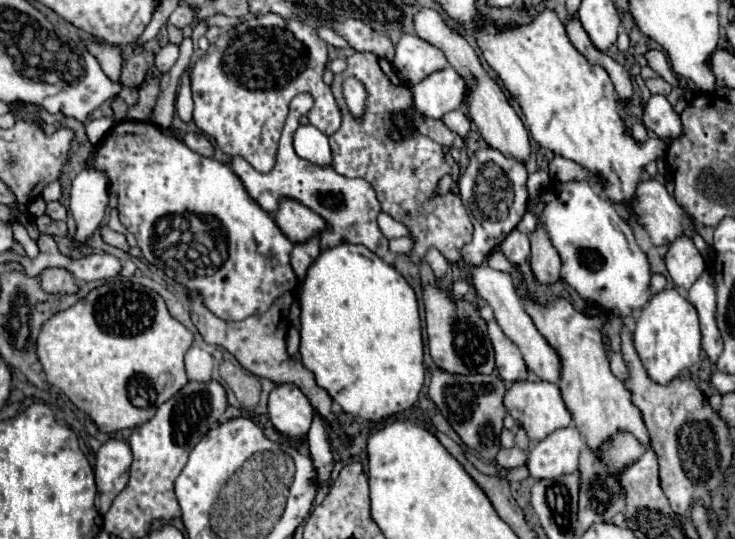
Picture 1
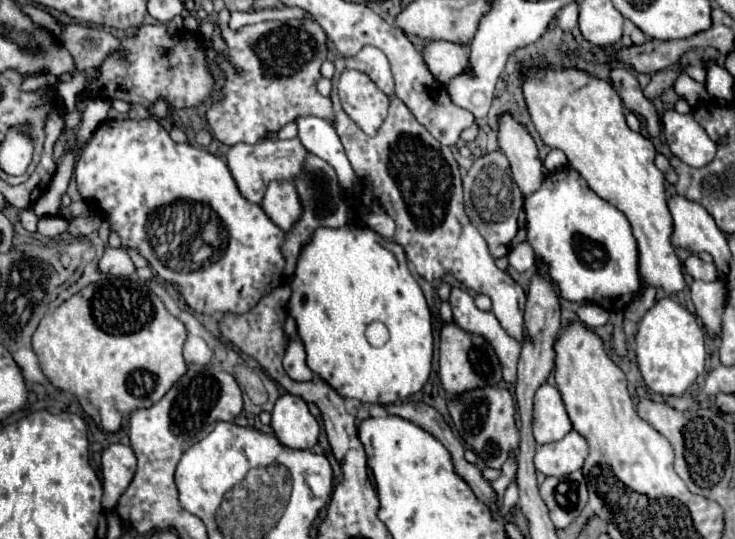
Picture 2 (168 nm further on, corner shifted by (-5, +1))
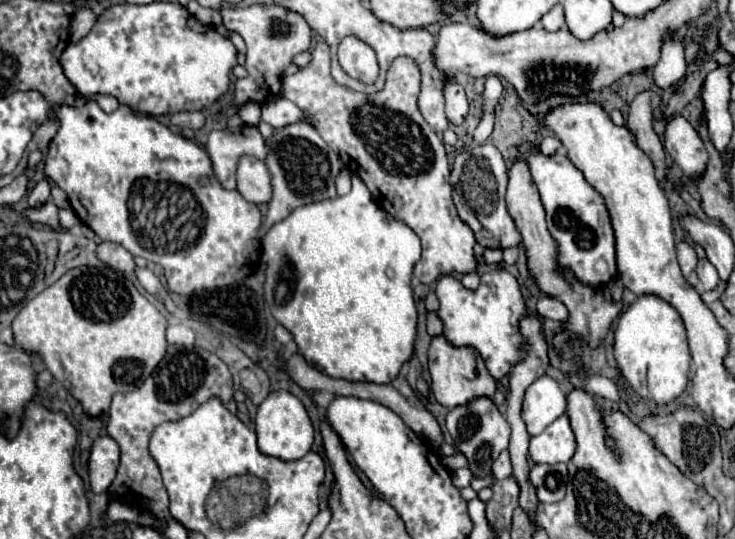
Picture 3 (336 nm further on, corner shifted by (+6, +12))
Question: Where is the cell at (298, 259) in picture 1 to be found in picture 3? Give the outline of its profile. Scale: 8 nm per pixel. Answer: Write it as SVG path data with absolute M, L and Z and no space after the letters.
M292 124L280 130L274 130L274 136L266 140L268 158L266 164L272 172L272 200L268 202L268 214L264 220L264 230L272 228L272 224L284 220L292 210L304 204L320 202L336 198L334 180L342 170L342 160L328 144L320 138L320 134L308 124Z

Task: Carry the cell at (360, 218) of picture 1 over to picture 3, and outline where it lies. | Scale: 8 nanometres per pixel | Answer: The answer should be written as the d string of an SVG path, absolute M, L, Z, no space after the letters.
M242 126L238 130L228 130L228 128L214 130L208 136L206 152L212 158L218 182L226 190L234 190L236 188L236 160L240 160L240 156L244 154L264 160L264 156L268 154L268 146L256 126Z

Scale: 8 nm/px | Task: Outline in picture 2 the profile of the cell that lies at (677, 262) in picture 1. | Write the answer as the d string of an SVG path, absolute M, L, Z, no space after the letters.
M689 255L689 259L685 261L685 267L693 279L701 279L701 281L717 281L719 279L715 265L701 261L697 255Z

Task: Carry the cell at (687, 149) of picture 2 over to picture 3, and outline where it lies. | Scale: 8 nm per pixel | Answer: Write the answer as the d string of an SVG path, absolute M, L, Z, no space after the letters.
M672 116L664 130L664 148L680 166L684 176L700 176L706 168L708 154L696 128L684 116Z

